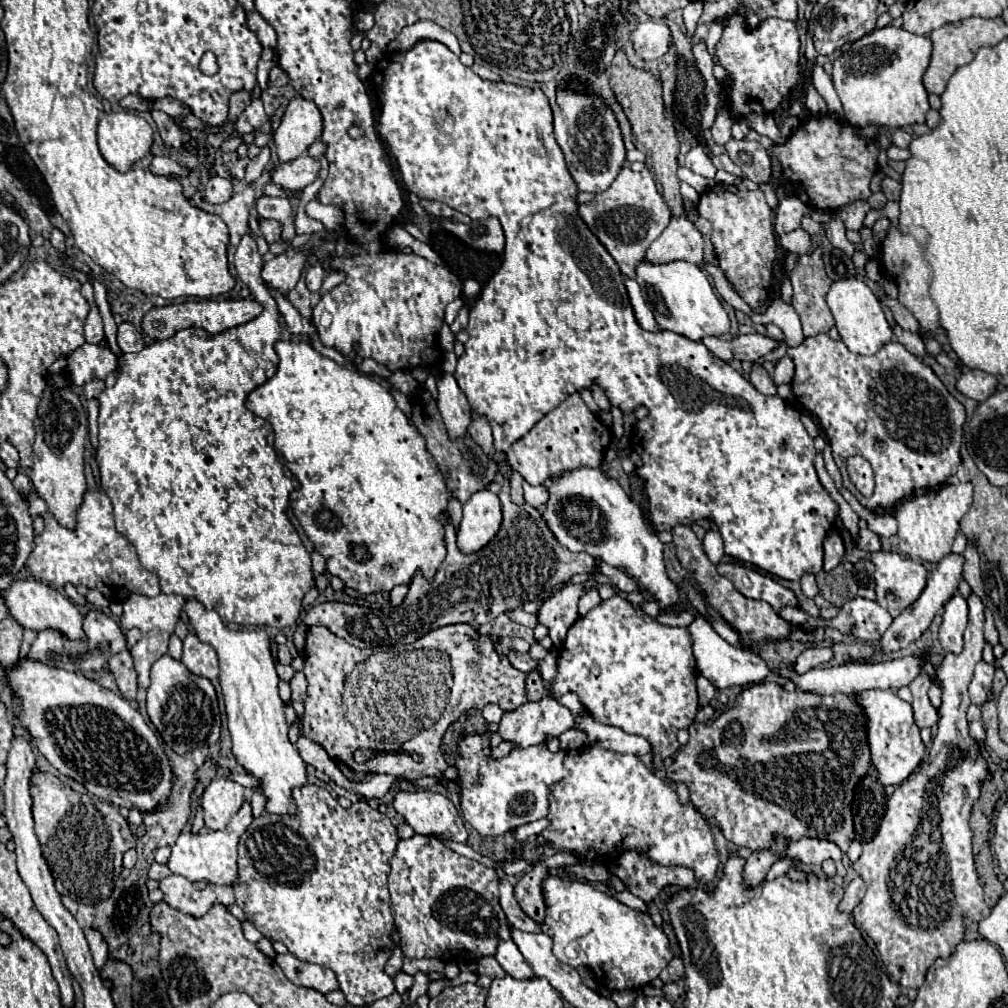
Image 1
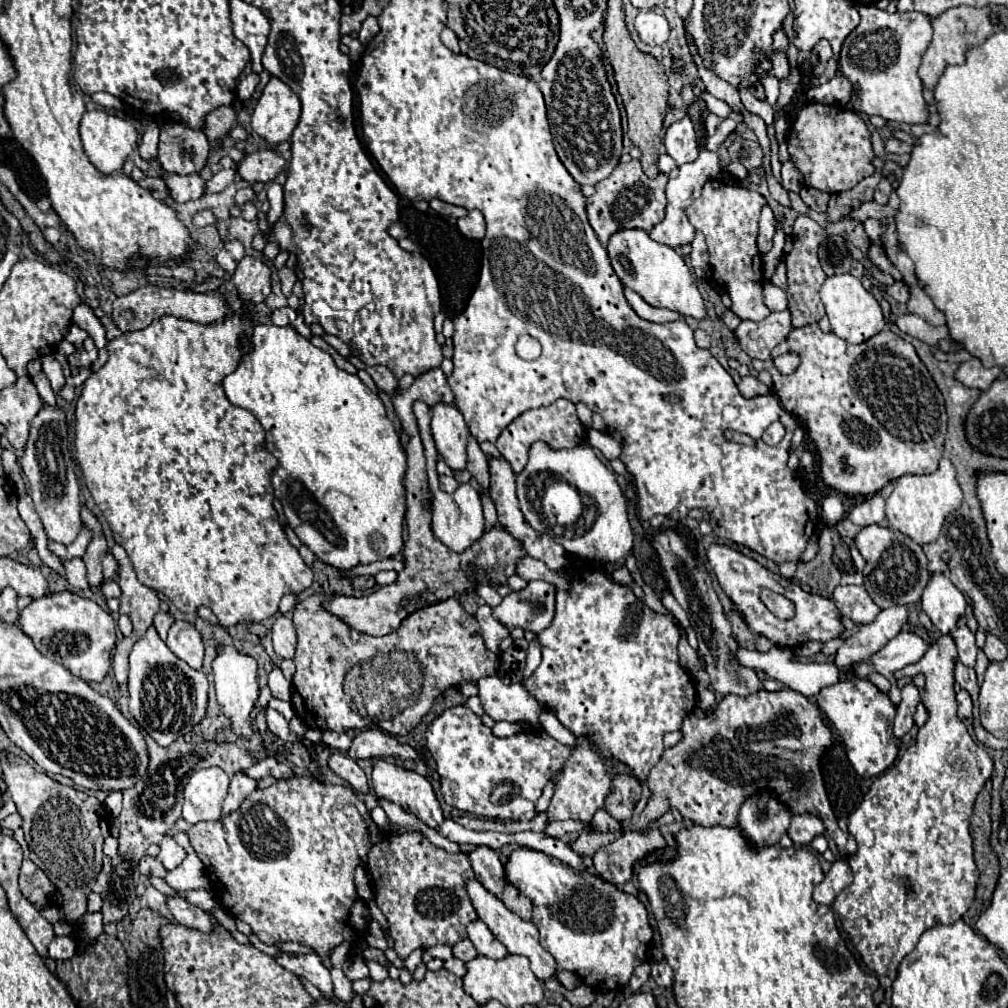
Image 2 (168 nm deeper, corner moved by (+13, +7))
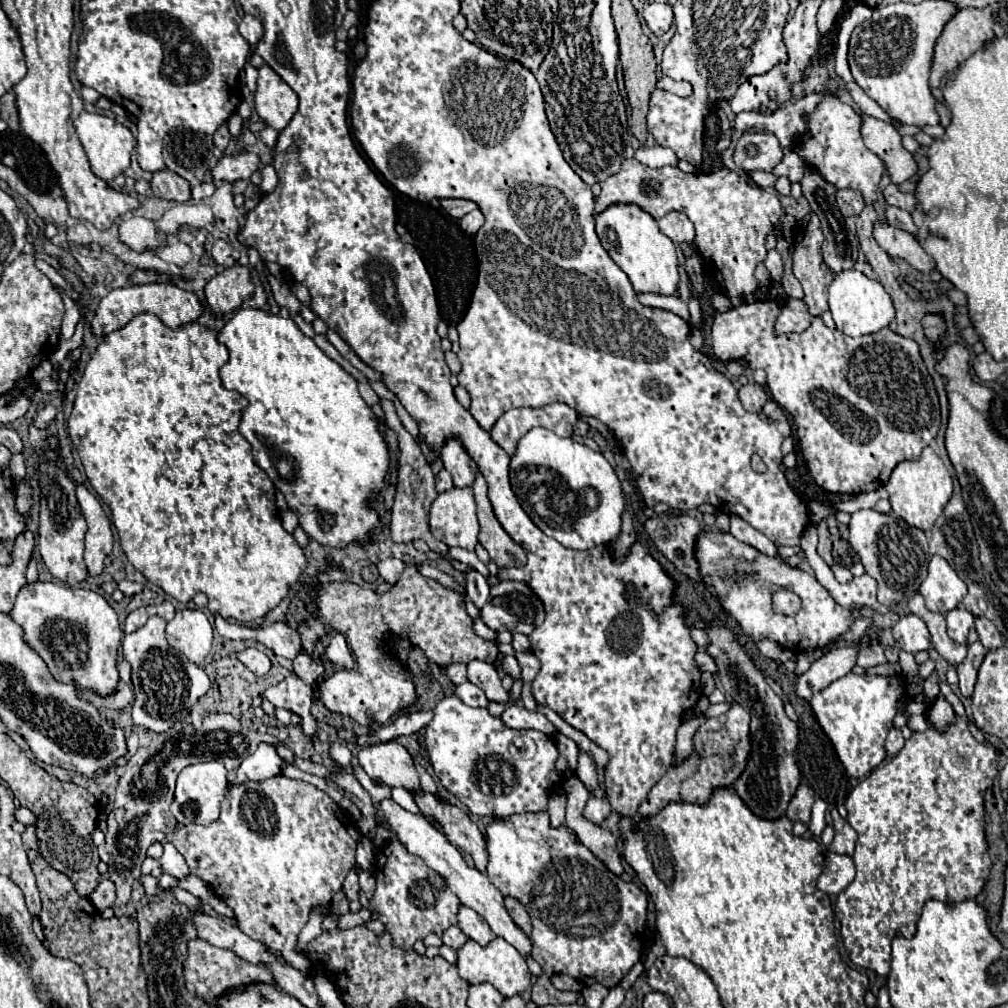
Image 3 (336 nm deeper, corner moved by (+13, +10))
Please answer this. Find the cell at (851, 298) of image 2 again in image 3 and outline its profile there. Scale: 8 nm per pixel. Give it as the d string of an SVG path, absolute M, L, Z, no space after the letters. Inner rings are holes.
M855 269L839 273L829 285L829 309L833 313L837 329L849 337L863 337L863 335L881 331L895 317L893 301L889 293L883 289L883 285Z

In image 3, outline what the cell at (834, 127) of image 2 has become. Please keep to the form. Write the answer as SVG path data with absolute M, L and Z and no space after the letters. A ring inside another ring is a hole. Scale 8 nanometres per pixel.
M825 97L819 103L819 109L815 109L815 113L807 119L807 123L809 129L803 135L803 141L797 149L799 157L813 165L827 183L835 185L837 189L861 191L863 201L871 205L877 199L877 187L885 167L883 161L879 161L879 157L875 157L863 145L859 133L859 113L837 97Z

